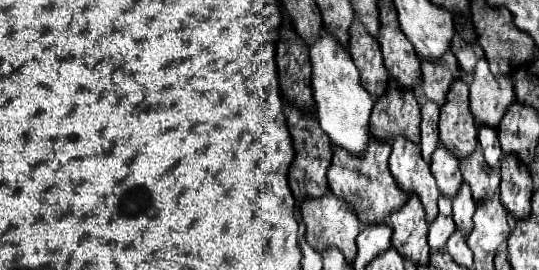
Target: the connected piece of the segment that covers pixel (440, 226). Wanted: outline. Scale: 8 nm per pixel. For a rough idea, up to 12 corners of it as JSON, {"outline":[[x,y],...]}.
{"outline":[[439,197],[439,215],[429,225],[429,247],[443,251],[457,227],[451,201]]}

